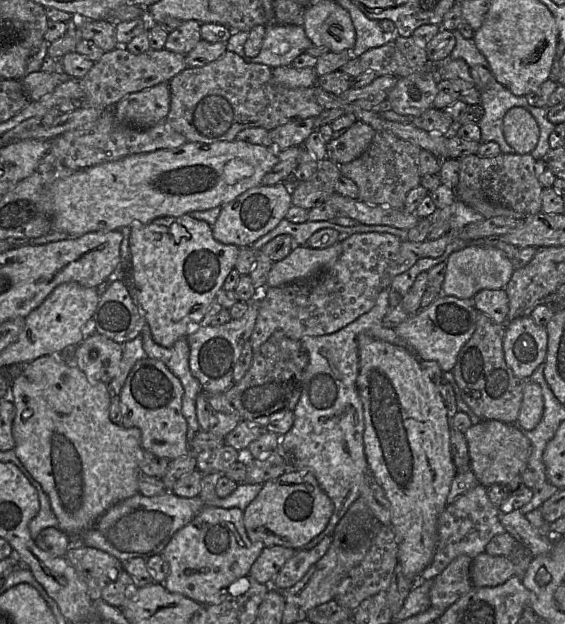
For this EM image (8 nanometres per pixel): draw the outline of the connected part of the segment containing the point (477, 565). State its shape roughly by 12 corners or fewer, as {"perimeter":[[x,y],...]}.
{"perimeter":[[507,557],[472,559],[473,588],[496,587],[515,575]]}

